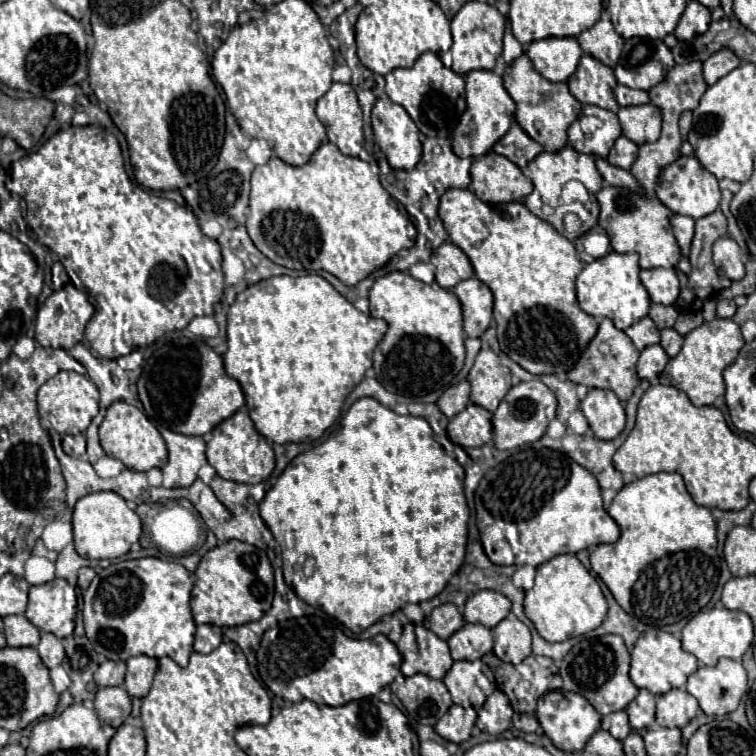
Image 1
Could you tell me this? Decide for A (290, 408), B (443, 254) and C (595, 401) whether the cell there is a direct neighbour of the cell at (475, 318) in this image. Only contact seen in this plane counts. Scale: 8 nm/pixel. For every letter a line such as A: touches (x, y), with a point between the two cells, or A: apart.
A: apart
B: touches (461, 281)
C: apart

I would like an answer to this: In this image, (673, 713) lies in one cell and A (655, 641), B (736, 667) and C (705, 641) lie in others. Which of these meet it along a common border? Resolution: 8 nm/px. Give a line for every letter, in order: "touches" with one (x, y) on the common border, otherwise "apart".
A: touches (670, 689)
B: touches (695, 698)
C: apart

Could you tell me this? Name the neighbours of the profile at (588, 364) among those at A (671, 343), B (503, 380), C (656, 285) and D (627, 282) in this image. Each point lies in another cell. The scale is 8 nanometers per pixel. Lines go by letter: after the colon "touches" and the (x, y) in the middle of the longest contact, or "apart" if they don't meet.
A: apart
B: apart
C: apart
D: touches (613, 322)

